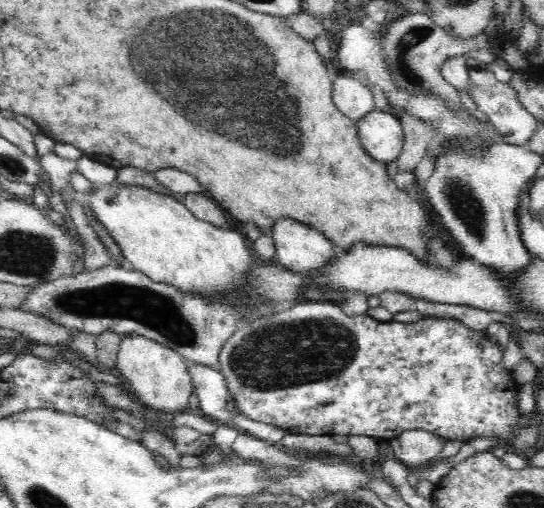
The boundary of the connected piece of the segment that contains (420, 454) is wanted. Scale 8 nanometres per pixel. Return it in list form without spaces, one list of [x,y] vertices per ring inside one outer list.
[[[409,430],[389,440],[394,457],[408,468],[425,467],[443,450],[445,439],[425,430]]]

